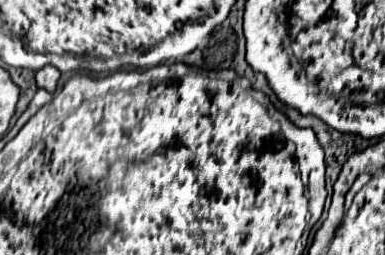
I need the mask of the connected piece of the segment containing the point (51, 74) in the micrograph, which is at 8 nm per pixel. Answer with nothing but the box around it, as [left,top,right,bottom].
[37,65,61,93]

